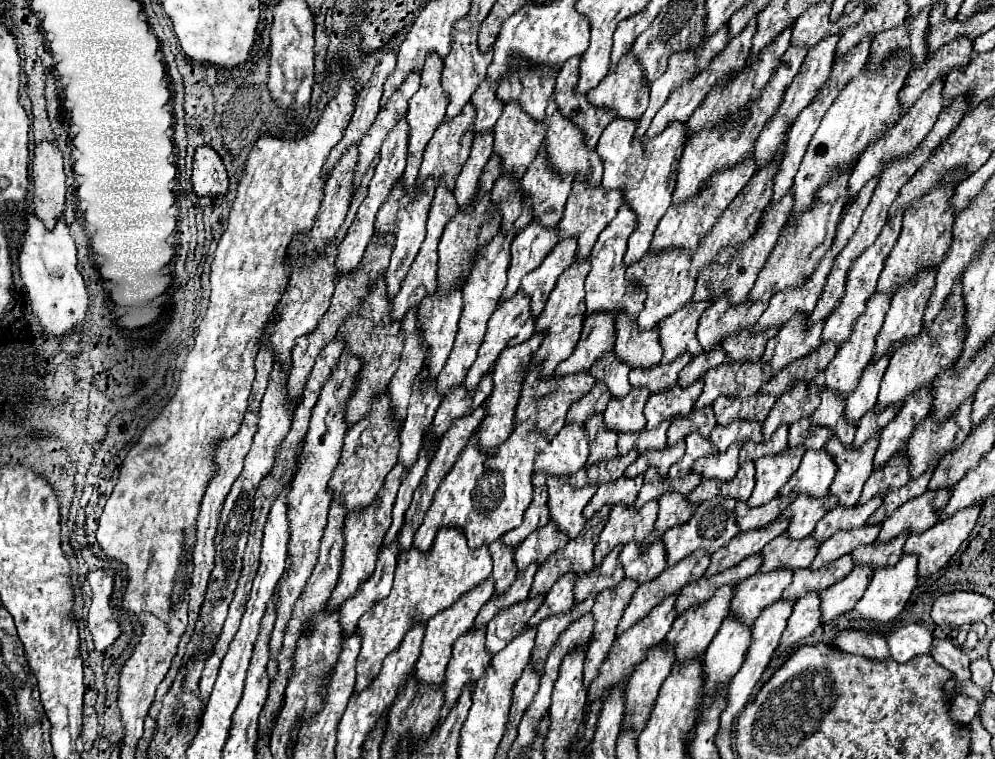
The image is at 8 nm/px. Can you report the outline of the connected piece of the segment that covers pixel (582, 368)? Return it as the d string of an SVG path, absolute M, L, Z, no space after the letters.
M594 313L586 317L580 341L574 353L562 361L554 375L576 375L588 373L590 367L604 355L608 355L614 347L614 317L608 313Z

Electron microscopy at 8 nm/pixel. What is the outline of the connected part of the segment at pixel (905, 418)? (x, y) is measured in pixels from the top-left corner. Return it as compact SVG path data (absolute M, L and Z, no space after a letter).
M928 387L928 389L920 389L920 393L914 393L904 403L896 419L880 431L880 445L874 457L874 469L882 469L896 453L906 449L908 437L912 437L916 427L928 417L928 405L932 401L930 391L932 389Z

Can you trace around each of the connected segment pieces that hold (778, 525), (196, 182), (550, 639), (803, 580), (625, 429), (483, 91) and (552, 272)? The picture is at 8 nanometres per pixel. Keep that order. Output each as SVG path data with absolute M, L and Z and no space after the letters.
M776 519L774 523L770 523L768 527L764 529L756 529L752 533L738 533L728 545L724 545L722 549L718 549L716 553L712 553L710 557L710 567L706 569L704 577L712 577L728 567L734 567L738 565L744 557L750 557L750 555L756 555L762 551L764 545L768 545L774 537L782 535L788 527L788 521L786 519Z
M202 145L194 153L192 185L198 197L220 197L228 191L226 169L210 145Z
M588 595L580 605L574 605L570 613L564 613L564 615L554 615L554 617L548 617L544 619L540 625L538 625L538 635L536 635L536 645L532 649L532 659L530 659L530 665L536 673L544 675L544 663L552 651L552 647L556 645L560 633L574 621L578 621L580 617L584 617L586 613L590 613L592 605L594 605L594 597L596 595Z
M840 557L836 559L832 565L826 565L824 569L818 571L810 571L810 569L796 569L794 571L794 581L792 585L784 591L782 599L784 601L796 601L800 597L804 597L806 593L814 591L814 593L822 593L824 589L828 589L828 585L834 585L836 581L842 581L842 577L846 577L852 571L852 557Z
M632 389L624 399L612 399L604 411L606 429L616 433L636 433L644 429L644 405L648 397L648 389Z
M484 81L484 83L478 87L478 91L472 95L470 103L472 103L474 109L476 109L474 135L480 135L480 133L490 131L490 129L496 125L496 121L498 121L502 109L504 109L504 105L496 99L496 89L494 89L494 85L488 83L488 81Z
M564 239L560 241L548 257L542 261L540 267L530 271L520 289L524 295L530 297L530 315L538 317L544 309L544 303L552 289L556 287L556 279L564 273L574 263L574 253L576 253L576 239Z

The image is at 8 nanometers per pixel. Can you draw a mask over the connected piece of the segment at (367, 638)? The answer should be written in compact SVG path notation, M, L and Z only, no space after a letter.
M442 527L438 531L434 549L430 553L420 553L414 547L402 553L400 563L396 567L392 593L384 601L378 601L376 607L364 613L358 621L358 635L362 641L362 649L356 665L358 677L356 677L354 695L368 689L372 677L380 673L380 665L384 663L384 657L388 657L400 647L408 629L412 629L418 623L426 623L436 613L454 605L464 593L472 591L476 585L486 581L490 573L492 573L492 559L488 547L484 545L478 549L470 549L466 545L464 533L454 527Z

